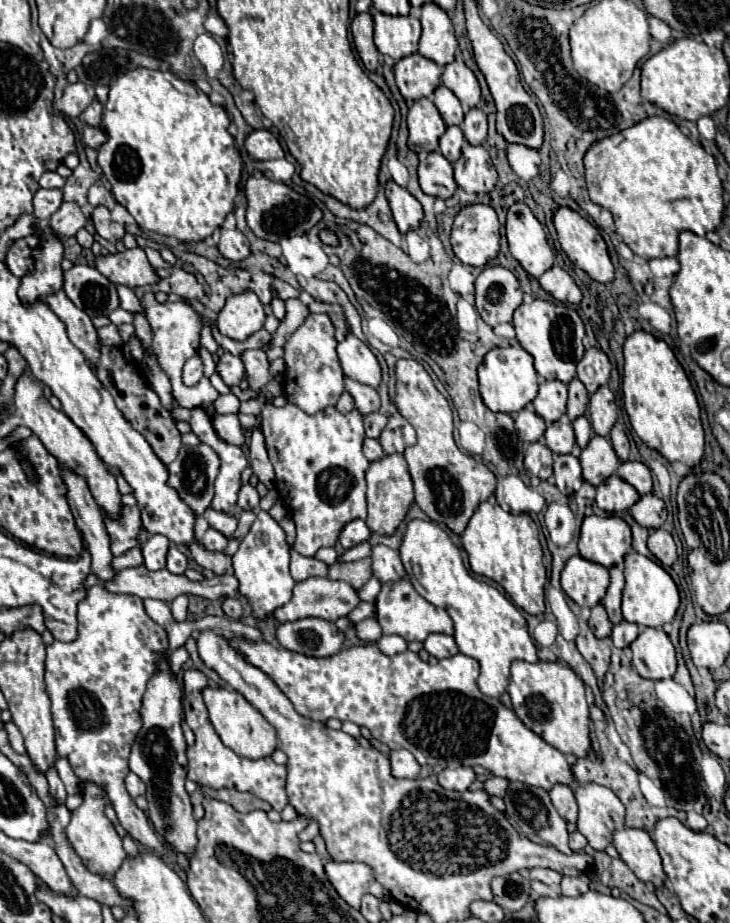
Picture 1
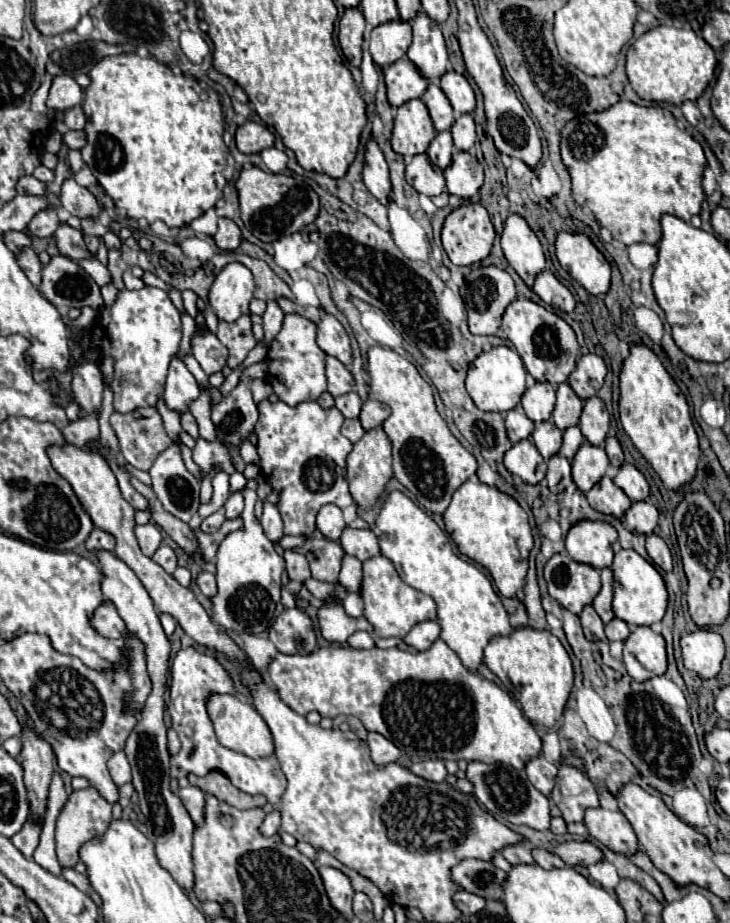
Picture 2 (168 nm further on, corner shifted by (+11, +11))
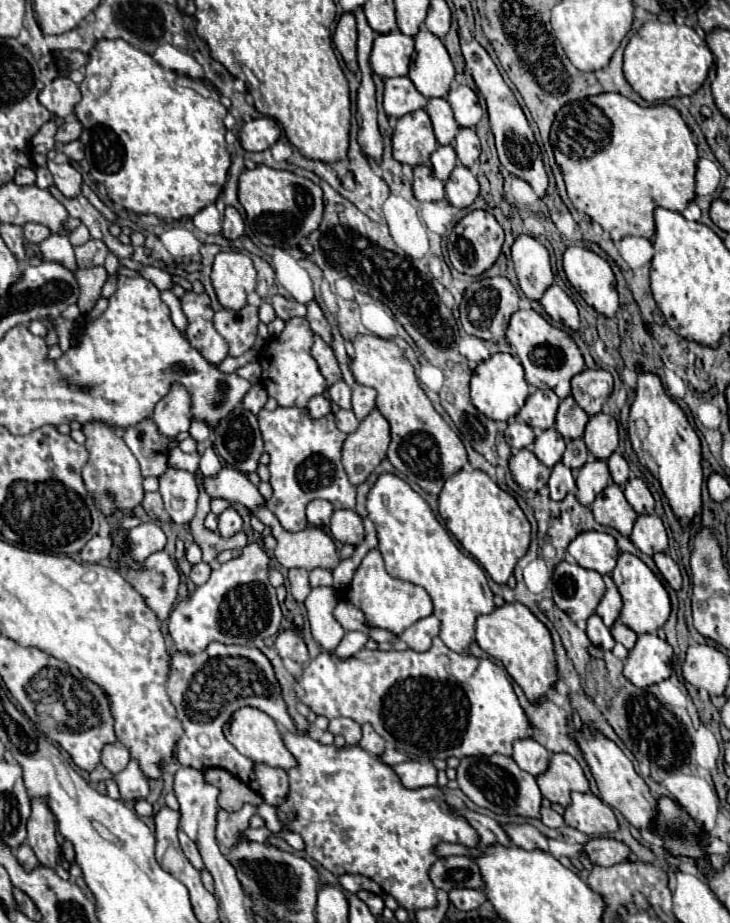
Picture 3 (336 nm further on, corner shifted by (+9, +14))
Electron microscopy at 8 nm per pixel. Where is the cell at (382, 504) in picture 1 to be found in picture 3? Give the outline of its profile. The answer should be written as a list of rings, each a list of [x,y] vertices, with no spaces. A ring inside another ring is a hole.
[[[373,410],[359,424],[359,430],[345,438],[341,450],[343,466],[353,486],[363,484],[381,460],[385,460],[389,442],[389,422],[379,414],[379,410]]]

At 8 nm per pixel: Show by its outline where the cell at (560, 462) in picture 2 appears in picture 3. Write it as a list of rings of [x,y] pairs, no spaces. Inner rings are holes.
[[[557,462],[551,470],[549,492],[551,492],[551,500],[563,500],[565,494],[575,494],[577,492],[573,472],[563,462]]]

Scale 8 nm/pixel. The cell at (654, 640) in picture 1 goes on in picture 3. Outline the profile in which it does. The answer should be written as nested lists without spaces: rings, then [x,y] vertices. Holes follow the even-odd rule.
[[[655,632],[641,634],[625,660],[623,674],[639,688],[647,688],[671,676],[673,648]]]

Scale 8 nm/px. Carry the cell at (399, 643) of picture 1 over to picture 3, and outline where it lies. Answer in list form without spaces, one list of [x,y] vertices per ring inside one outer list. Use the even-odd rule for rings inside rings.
[[[347,632],[345,638],[341,640],[341,644],[335,648],[335,654],[339,654],[339,658],[349,658],[355,656],[367,642],[367,634],[363,632]]]

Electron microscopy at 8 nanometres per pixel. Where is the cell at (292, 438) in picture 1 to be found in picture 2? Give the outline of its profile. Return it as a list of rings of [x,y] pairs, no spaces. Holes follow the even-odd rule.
[[[261,401],[257,407],[259,407],[259,421],[255,425],[255,433],[259,439],[257,451],[261,457],[261,469],[267,483],[275,493],[279,493],[277,509],[283,519],[283,535],[311,535],[315,531],[315,515],[323,505],[333,503],[345,509],[347,505],[353,503],[345,479],[345,459],[353,447],[353,443],[341,435],[341,425],[345,417],[337,407],[321,409],[315,401],[307,401],[297,407],[289,407],[283,401],[277,403]]]

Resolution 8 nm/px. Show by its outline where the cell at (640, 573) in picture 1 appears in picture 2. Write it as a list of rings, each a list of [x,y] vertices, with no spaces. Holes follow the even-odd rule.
[[[621,549],[615,553],[611,571],[615,579],[613,581],[613,587],[615,587],[613,613],[617,619],[629,625],[653,625],[663,619],[665,609],[667,609],[667,589],[665,589],[663,577],[651,563],[647,563],[633,549]]]

